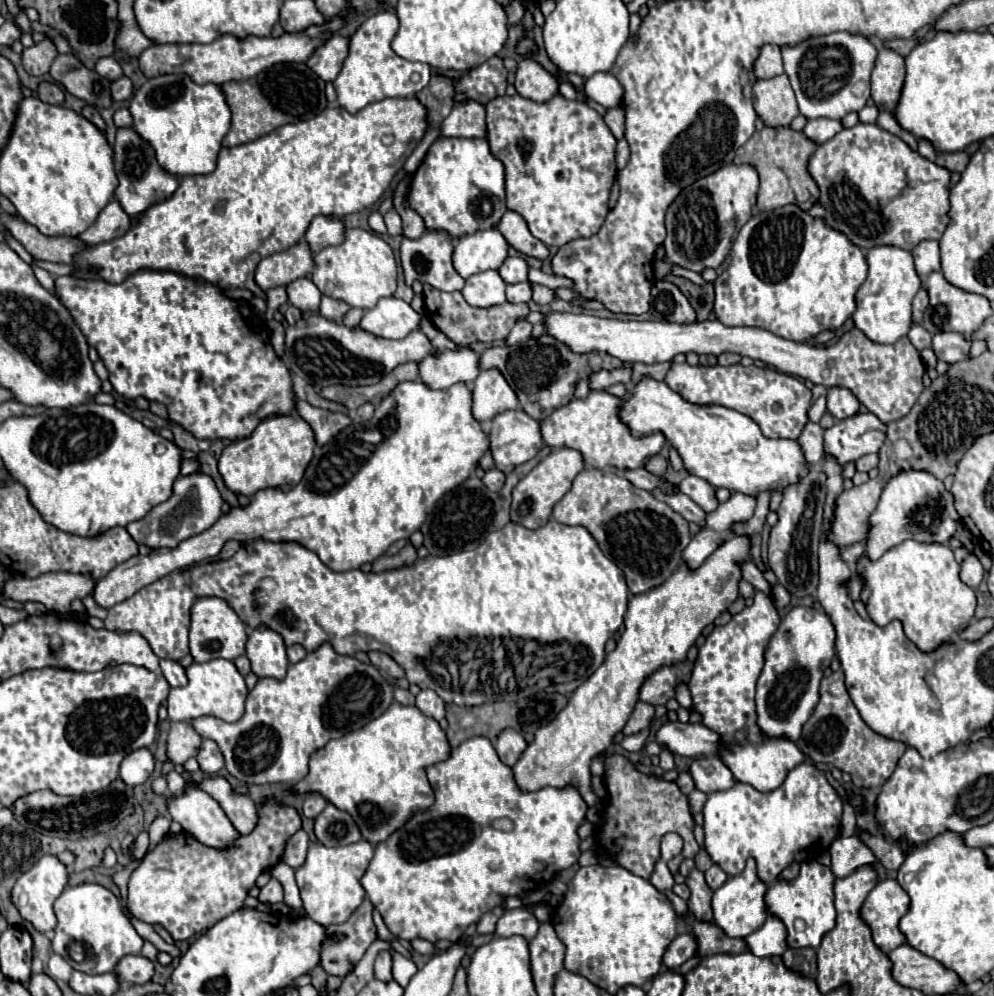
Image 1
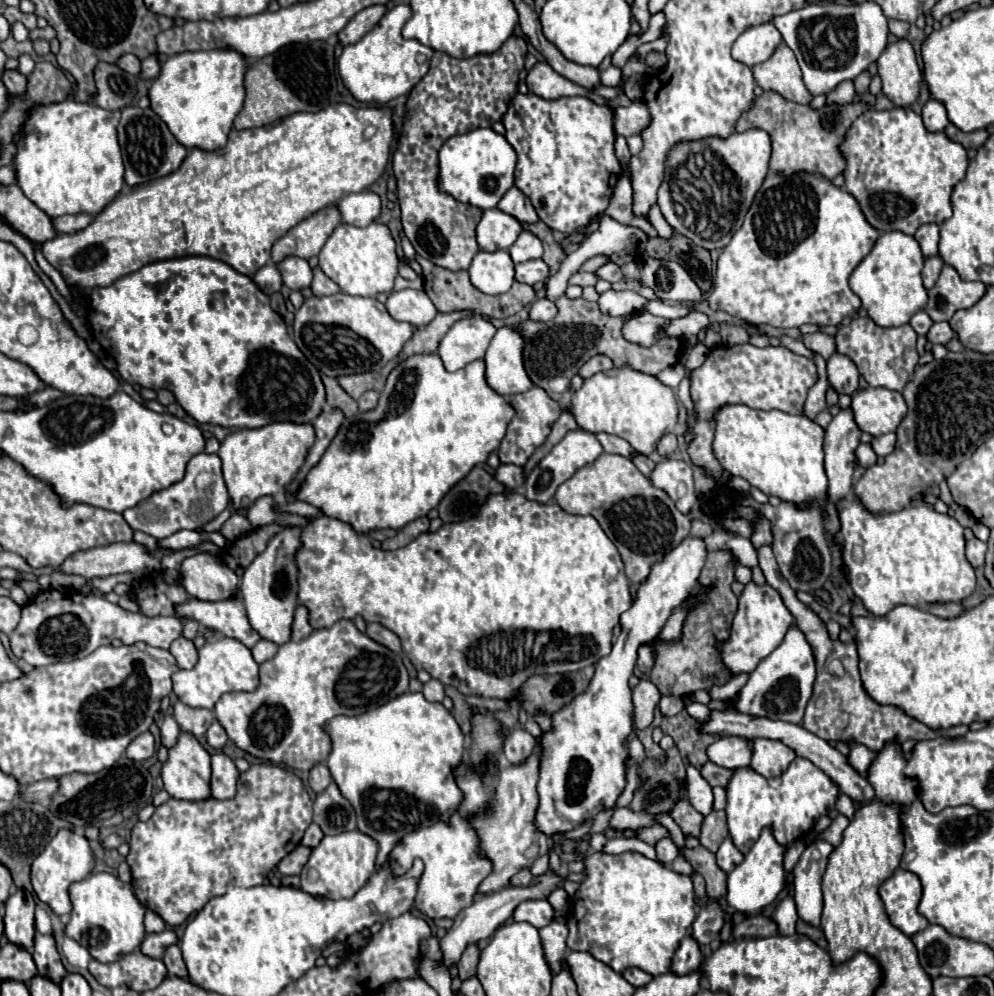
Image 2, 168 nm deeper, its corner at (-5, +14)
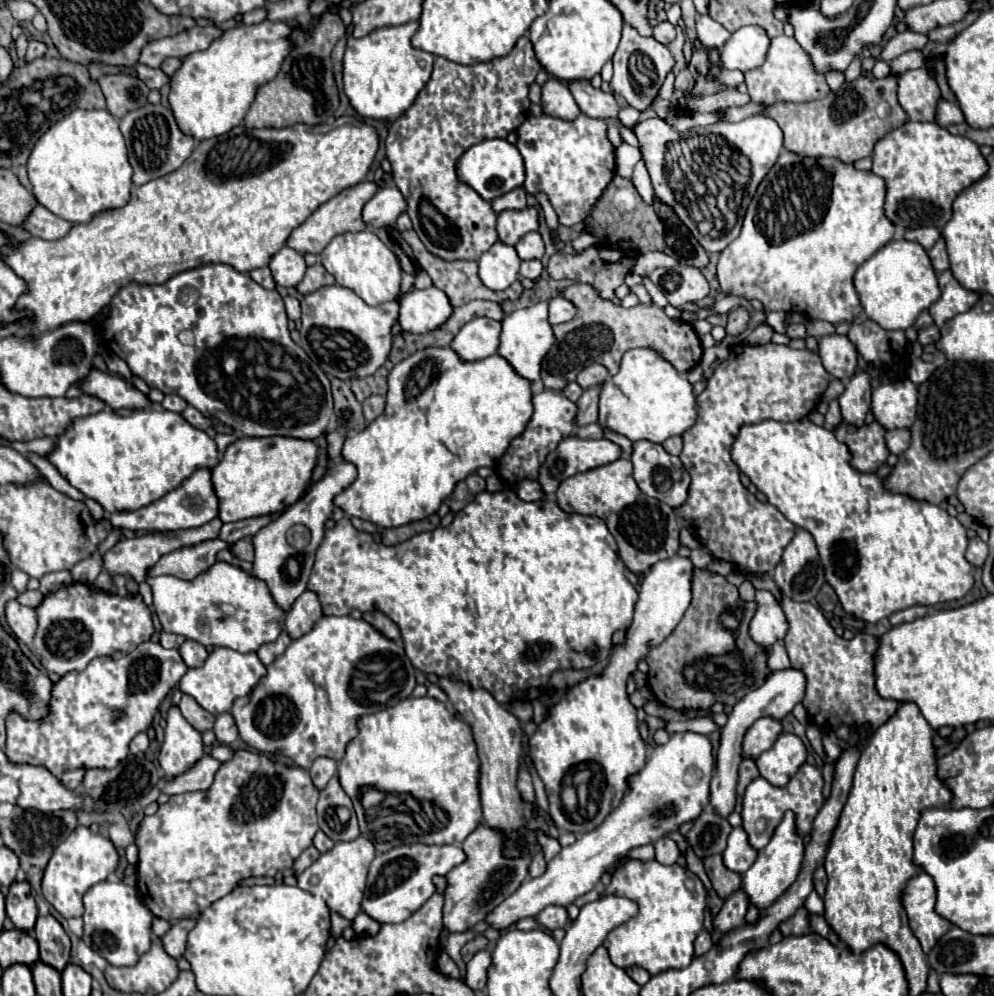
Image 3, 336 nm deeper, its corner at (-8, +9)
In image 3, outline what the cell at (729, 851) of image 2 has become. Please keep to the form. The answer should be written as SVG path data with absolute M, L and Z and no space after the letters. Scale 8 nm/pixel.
M735 827L729 833L727 849L723 853L725 867L735 871L735 873L745 873L755 863L755 857L757 857L757 851L751 849L745 829L743 827Z

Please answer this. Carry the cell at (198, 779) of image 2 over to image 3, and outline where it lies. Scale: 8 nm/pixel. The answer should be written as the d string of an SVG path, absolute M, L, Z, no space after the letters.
M171 705L167 711L165 739L159 751L159 763L163 767L163 777L171 779L187 771L203 755L201 733L181 715L179 707Z

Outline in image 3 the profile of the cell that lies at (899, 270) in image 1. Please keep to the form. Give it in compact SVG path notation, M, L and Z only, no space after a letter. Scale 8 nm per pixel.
M899 239L887 243L871 259L859 265L855 273L855 289L861 299L865 315L883 329L907 329L913 327L919 313L929 309L941 295L937 273L931 265L927 251L913 241Z

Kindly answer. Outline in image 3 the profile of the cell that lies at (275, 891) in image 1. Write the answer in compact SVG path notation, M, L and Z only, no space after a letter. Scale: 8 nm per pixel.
M311 845L309 849L305 849L305 851L301 853L301 857L299 857L299 859L295 861L295 865L293 865L295 873L297 873L297 875L299 875L299 873L303 873L303 871L305 871L305 869L307 869L307 867L309 867L309 865L319 857L319 855L321 855L321 853L319 853L313 845Z

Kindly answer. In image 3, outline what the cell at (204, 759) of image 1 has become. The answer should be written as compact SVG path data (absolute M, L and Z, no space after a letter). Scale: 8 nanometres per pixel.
M221 713L215 719L213 731L215 731L217 741L221 745L231 745L235 739L239 739L239 731L237 731L237 725L235 725L235 719L233 719L231 713Z

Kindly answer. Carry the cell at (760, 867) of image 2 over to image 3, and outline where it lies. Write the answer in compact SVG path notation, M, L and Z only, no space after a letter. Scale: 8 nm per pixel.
M787 811L785 817L783 817L783 821L779 823L779 827L775 829L771 841L767 843L767 847L763 847L759 851L759 857L751 865L751 869L747 873L743 873L743 889L745 889L745 893L749 895L749 901L755 907L765 909L765 907L773 905L773 901L777 897L781 897L789 889L789 885L799 875L801 861L803 861L803 851L805 851L803 837L795 829L795 813Z

